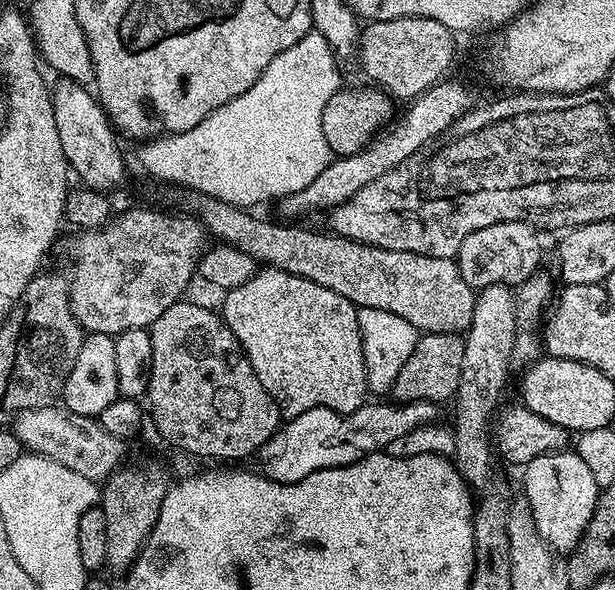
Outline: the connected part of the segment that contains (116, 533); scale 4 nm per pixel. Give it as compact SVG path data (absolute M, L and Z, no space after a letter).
M145 459L142 463L122 465L104 480L99 491L99 506L107 517L107 557L105 567L128 572L143 549L155 521L159 521L159 509L171 483L165 467L157 459Z

